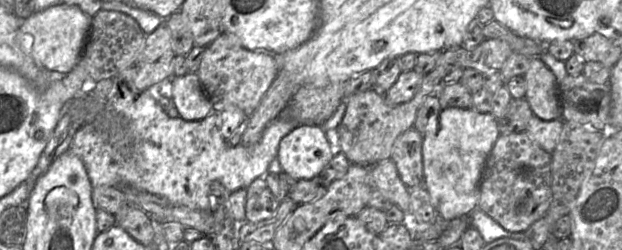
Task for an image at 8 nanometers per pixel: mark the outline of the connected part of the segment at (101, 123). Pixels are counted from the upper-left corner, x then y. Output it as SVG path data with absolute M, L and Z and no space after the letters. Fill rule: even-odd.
M171 77L152 85L141 93L133 92L125 82L113 83L109 95L105 98L105 110L94 121L84 124L74 135L70 149L84 163L91 185L129 186L148 193L167 198L174 205L183 205L190 209L210 211L212 196L208 194L211 181L219 180L229 192L246 189L256 178L264 177L269 164L277 156L283 137L299 124L288 114L285 108L268 125L261 140L252 147L241 144L231 146L221 134L221 118L212 112L202 120L186 121L180 116L171 118L165 113L158 100L161 95L171 98Z

